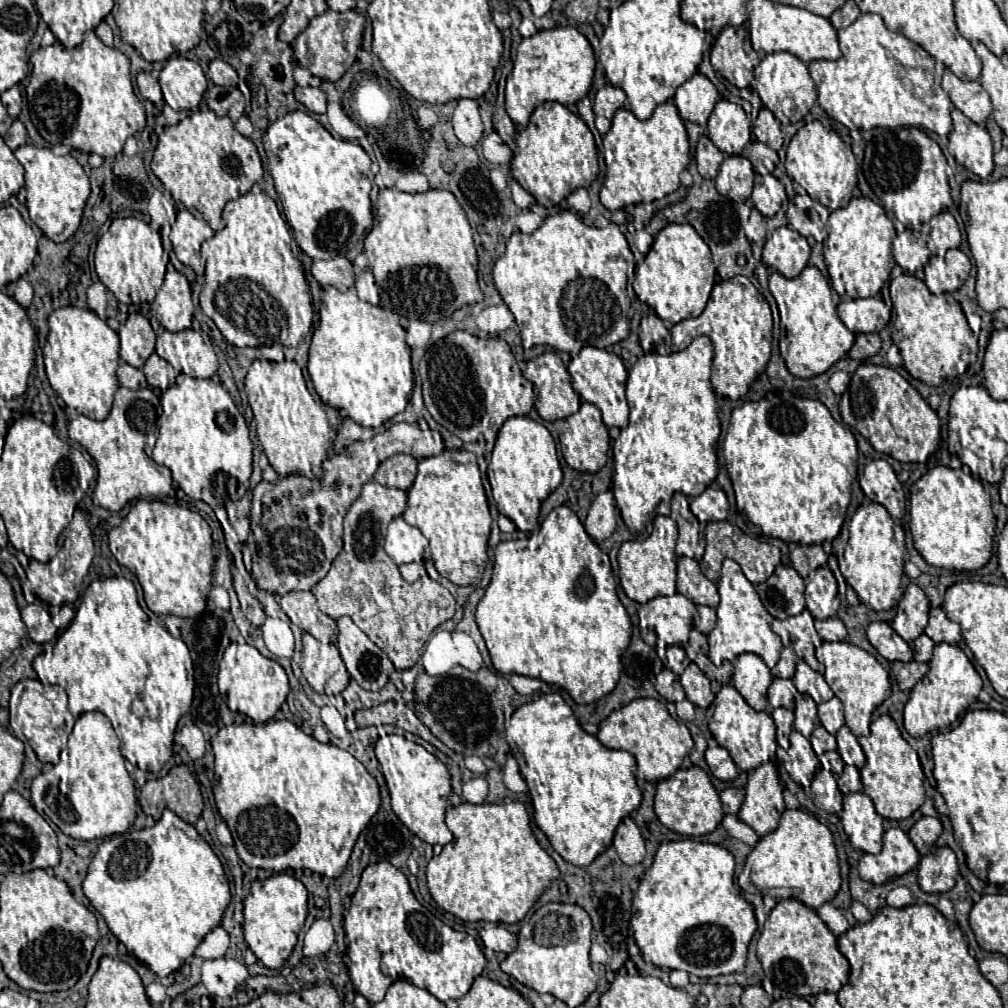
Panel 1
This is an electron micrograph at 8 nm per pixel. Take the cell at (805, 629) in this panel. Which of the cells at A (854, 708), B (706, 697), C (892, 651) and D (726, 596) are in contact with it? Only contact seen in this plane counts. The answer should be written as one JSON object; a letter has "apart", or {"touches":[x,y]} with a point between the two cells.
{"A":{"touches":[817,658]},"B":"apart","C":"apart","D":{"touches":[776,633]}}

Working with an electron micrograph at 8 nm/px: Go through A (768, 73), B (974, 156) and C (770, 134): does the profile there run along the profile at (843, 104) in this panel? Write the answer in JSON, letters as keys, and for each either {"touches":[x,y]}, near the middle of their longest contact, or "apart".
{"A":{"touches":[813,83]},"B":{"touches":[952,122]},"C":"apart"}

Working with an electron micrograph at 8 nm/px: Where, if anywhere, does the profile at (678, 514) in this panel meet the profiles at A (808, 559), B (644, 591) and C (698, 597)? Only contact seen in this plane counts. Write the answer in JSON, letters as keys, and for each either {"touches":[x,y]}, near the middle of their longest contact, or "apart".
{"A":"apart","B":{"touches":[678,533]},"C":{"touches":[688,557]}}

